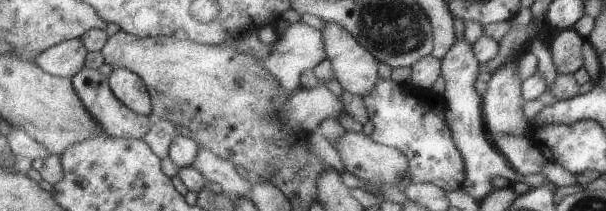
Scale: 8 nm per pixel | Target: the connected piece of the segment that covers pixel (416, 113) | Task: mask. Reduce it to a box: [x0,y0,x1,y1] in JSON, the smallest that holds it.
[362,78,464,191]

